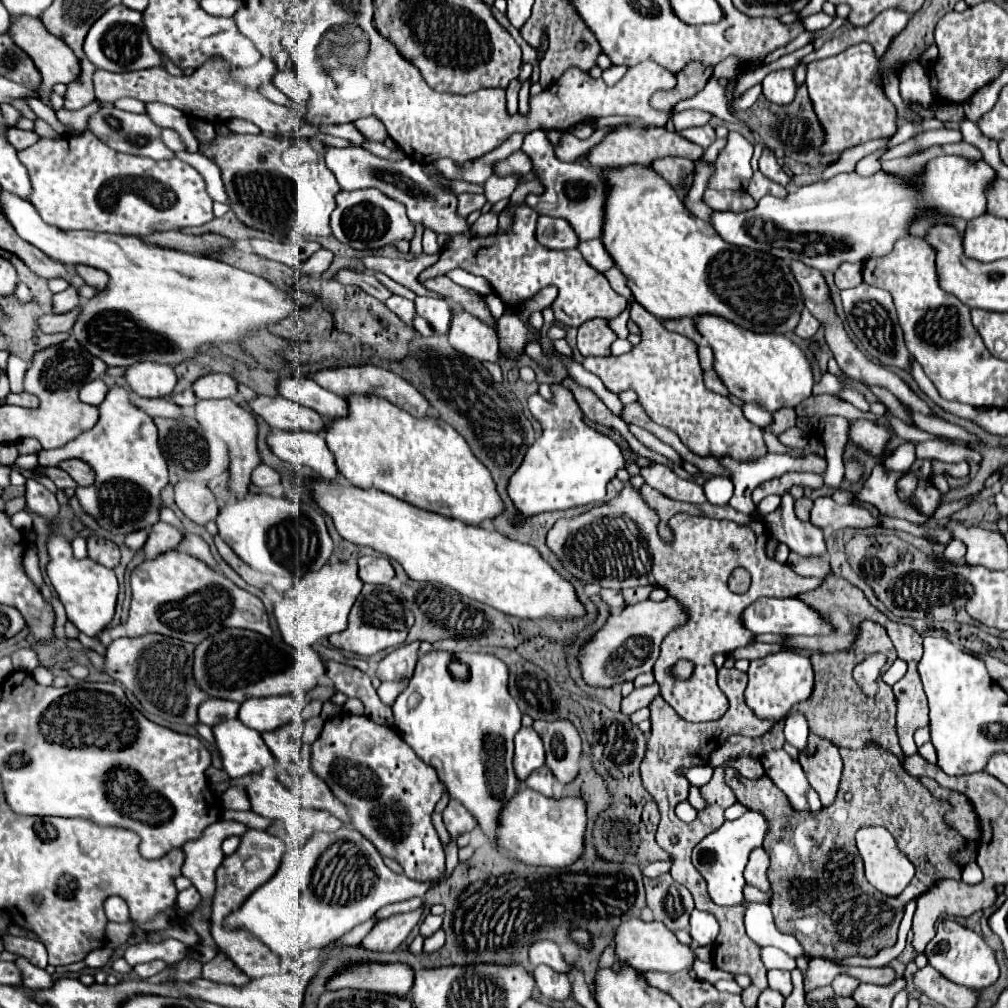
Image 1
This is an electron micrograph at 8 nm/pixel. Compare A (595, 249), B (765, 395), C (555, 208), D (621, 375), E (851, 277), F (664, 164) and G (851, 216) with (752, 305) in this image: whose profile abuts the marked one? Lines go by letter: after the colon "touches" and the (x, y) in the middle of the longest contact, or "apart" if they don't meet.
A: touches (607, 252)
B: touches (739, 325)
C: touches (603, 201)
D: touches (647, 310)
E: apart
F: touches (667, 183)
G: touches (745, 246)

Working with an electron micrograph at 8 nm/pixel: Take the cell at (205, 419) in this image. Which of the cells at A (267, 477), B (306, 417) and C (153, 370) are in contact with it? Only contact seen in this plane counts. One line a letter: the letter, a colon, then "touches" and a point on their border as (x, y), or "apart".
A: touches (252, 471)
B: touches (249, 410)
C: apart

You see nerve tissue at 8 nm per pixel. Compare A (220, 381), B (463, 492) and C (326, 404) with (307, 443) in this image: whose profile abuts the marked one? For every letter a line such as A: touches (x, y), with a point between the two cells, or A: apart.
A: apart
B: touches (330, 452)
C: apart

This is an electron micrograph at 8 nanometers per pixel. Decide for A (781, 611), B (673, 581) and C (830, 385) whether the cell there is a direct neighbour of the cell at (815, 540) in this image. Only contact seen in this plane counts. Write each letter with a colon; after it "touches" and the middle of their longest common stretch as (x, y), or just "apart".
A: apart
B: touches (766, 527)
C: apart

